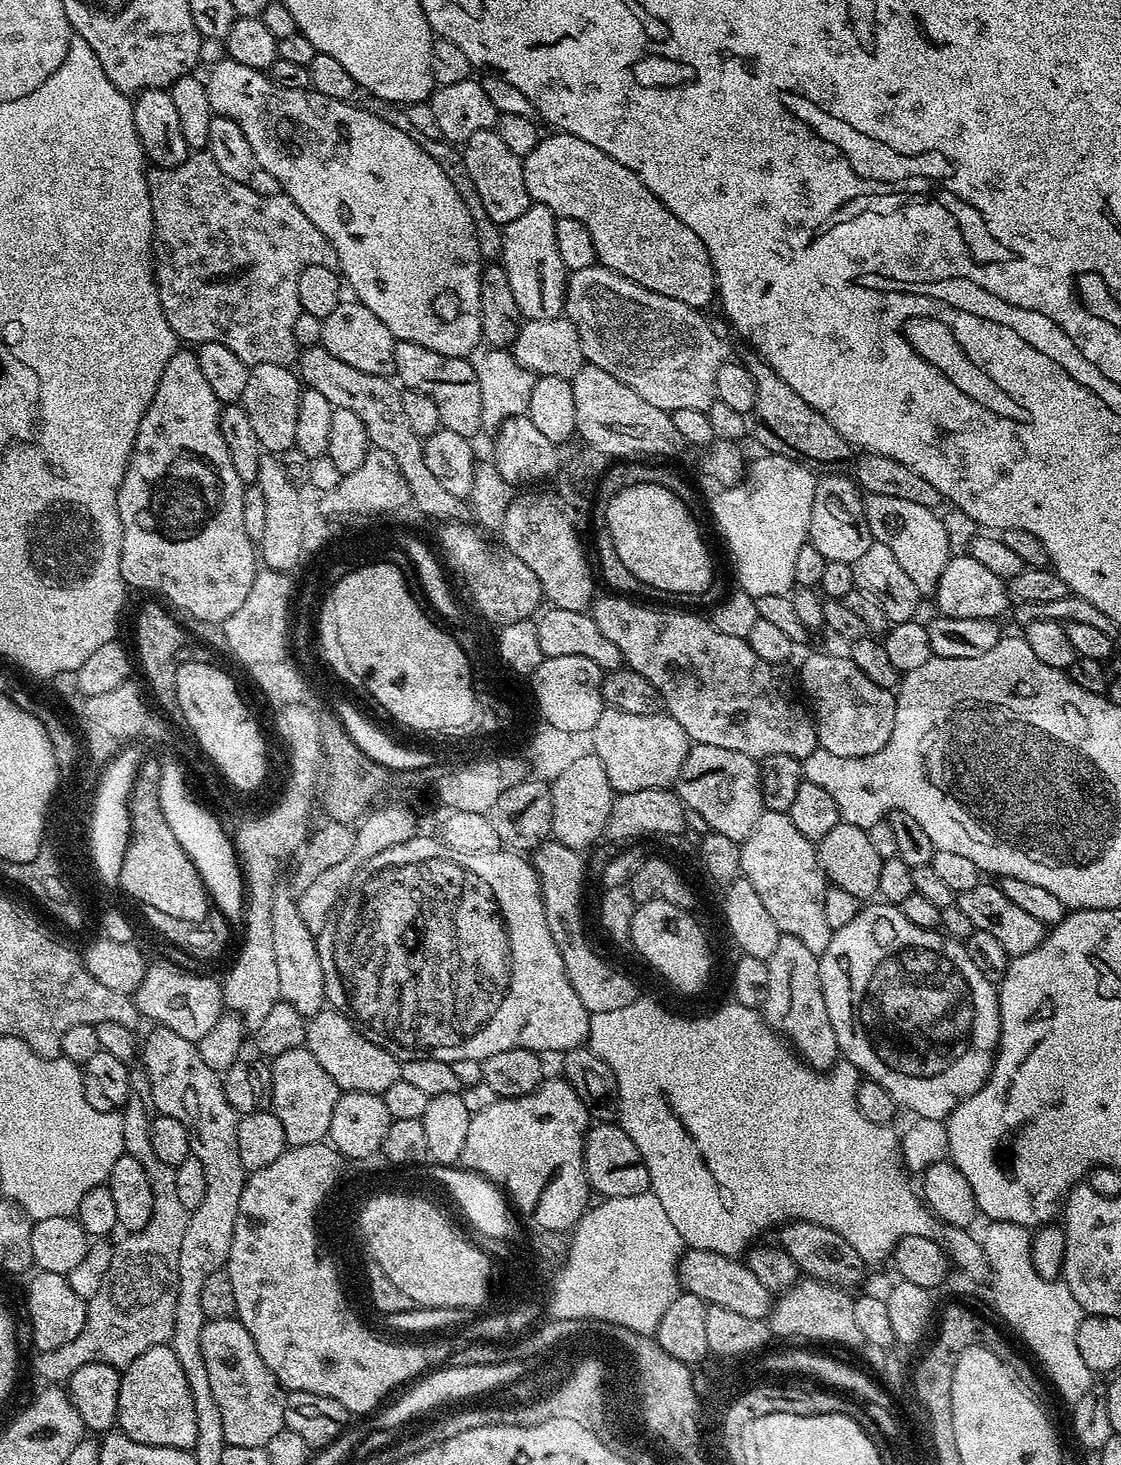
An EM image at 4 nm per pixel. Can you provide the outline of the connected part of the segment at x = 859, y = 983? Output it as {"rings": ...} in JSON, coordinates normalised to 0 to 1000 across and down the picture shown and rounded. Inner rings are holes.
{"rings":[[[774,616],[770,618],[767,620],[767,623],[762,626],[758,629],[755,629],[755,632],[745,634],[742,640],[740,640],[740,646],[737,646],[737,648],[732,653],[731,653],[731,657],[731,670],[733,670],[733,678],[737,681],[737,692],[740,692],[740,700],[744,700],[744,706],[746,706],[746,711],[749,715],[748,720],[754,724],[757,724],[760,727],[764,728],[775,737],[781,737],[783,741],[790,741],[790,744],[794,744],[794,747],[799,751],[800,754],[804,757],[811,756],[812,758],[817,759],[818,762],[821,763],[833,763],[834,765],[842,765],[848,762],[849,758],[854,755],[860,753],[861,751],[870,747],[876,741],[881,739],[881,736],[885,733],[885,730],[888,725],[888,719],[892,715],[892,681],[890,679],[890,674],[886,670],[880,668],[880,665],[876,665],[876,662],[872,662],[872,659],[869,659],[869,654],[865,654],[863,646],[857,642],[843,638],[839,635],[832,635],[830,633],[820,633],[815,632],[815,629],[812,629],[812,627],[808,627],[808,624],[805,624],[802,619],[798,616],[793,616]]]}

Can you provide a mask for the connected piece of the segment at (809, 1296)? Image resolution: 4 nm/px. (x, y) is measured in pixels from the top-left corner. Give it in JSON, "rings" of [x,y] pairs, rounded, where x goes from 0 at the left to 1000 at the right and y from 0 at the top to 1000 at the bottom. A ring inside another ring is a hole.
{"rings":[[[723,872],[715,873],[691,888],[687,906],[699,915],[736,915],[739,917],[754,917],[756,920],[771,917],[769,908],[765,908],[765,902],[762,900],[761,885],[745,876],[734,876]]]}

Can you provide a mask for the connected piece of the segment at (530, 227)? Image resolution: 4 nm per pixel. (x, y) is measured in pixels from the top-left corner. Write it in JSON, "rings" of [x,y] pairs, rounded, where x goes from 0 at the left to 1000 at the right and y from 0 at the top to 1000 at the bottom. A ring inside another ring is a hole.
{"rings":[[[472,139],[469,146],[449,154],[450,175],[448,180],[455,190],[455,198],[459,198],[459,206],[462,206],[465,216],[471,218],[495,218],[503,212],[505,184],[501,173],[498,173],[496,165],[496,145],[485,139]]]}

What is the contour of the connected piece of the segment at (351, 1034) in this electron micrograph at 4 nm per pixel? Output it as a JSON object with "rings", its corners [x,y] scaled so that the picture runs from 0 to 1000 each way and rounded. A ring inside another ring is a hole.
{"rings":[[[290,687],[275,696],[275,702],[273,703],[272,713],[277,719],[280,719],[280,725],[298,736],[298,739],[307,745],[334,745],[342,747],[353,737],[357,737],[356,723],[352,724],[343,715],[338,715],[332,710],[327,710],[316,700],[310,696],[311,694],[306,690],[301,689],[295,687]]]}

